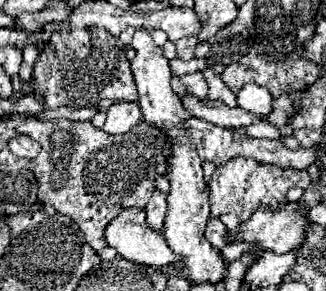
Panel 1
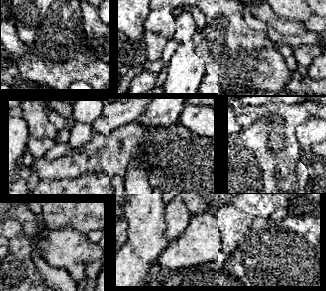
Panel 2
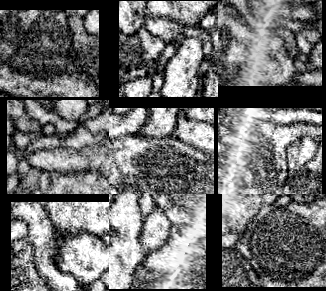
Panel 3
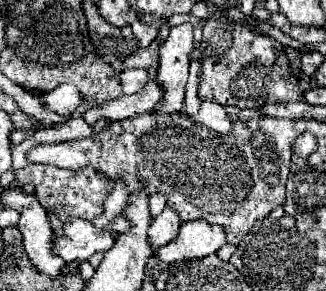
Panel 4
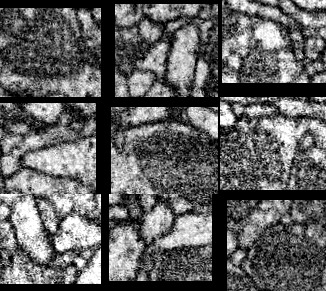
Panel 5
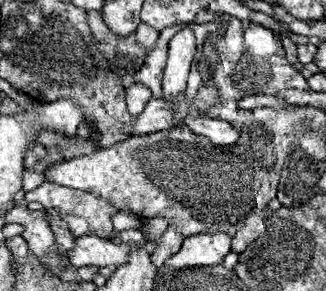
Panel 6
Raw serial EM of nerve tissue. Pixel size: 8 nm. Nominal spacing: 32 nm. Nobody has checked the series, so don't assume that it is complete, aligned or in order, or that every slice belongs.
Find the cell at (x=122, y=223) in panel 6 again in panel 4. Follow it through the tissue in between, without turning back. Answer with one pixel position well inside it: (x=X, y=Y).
(x=115, y=203)

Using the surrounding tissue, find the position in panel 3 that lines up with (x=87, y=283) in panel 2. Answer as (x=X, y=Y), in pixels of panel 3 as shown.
(x=102, y=290)

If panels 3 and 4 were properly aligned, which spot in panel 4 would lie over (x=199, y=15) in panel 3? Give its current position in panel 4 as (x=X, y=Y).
(x=187, y=2)

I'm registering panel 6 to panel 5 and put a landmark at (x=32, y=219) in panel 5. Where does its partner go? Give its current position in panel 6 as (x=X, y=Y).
(x=45, y=235)

